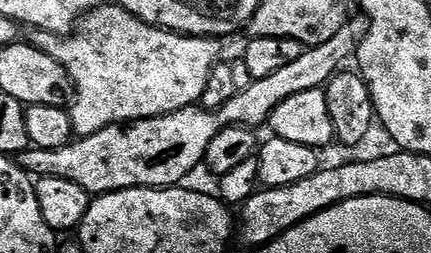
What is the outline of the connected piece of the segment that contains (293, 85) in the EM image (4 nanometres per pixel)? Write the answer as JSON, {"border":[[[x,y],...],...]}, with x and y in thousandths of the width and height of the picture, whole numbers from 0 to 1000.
{"border":[[[840,63],[807,67],[805,91],[754,174],[705,194],[689,237],[661,253],[633,300],[575,320],[531,411],[501,443],[476,435],[469,415],[432,419],[399,451],[362,466],[329,466],[306,482],[274,482],[216,522],[202,545],[176,542],[151,585],[65,585],[42,613],[46,664],[74,696],[111,704],[132,696],[142,711],[169,711],[188,727],[216,775],[260,767],[267,751],[306,751],[320,735],[406,743],[422,704],[434,704],[478,628],[485,553],[522,498],[601,494],[626,470],[643,423],[661,411],[671,379],[696,364],[749,356],[775,292],[789,289],[805,241],[821,233],[833,178],[852,138],[852,75]]]}

